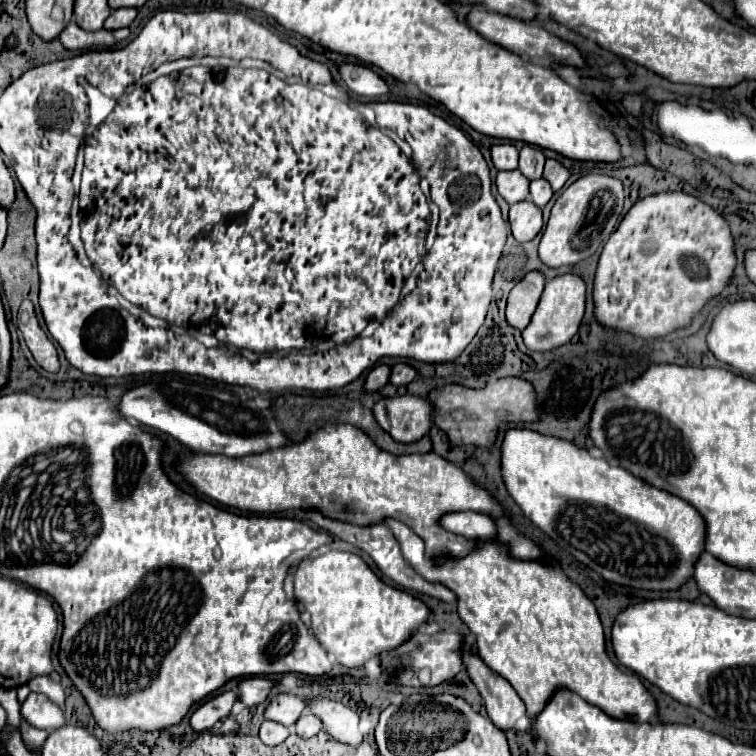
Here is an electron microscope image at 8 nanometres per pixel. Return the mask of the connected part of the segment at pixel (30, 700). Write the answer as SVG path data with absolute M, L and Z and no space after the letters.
M30 694L24 704L22 704L22 718L40 730L56 730L64 724L64 712L52 704L50 700L46 700L46 696L40 694Z

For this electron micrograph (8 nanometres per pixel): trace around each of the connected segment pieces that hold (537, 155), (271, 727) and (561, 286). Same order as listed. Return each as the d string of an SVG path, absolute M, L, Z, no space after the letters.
M530 144L522 146L522 150L520 150L520 172L528 180L536 180L542 176L544 162L546 162L546 156L542 154L540 148L530 146Z
M264 720L262 726L260 726L260 740L268 746L278 746L282 744L286 738L288 738L290 730L284 728L282 724L274 724L274 722L268 722Z
M560 274L548 280L530 324L522 330L524 344L530 350L538 350L538 352L566 344L576 334L584 318L584 308L586 308L586 282L578 274Z

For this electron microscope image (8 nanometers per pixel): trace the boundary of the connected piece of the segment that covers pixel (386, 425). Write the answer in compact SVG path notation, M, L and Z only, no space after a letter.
M418 396L382 398L372 406L376 422L398 442L416 442L430 430L430 402Z

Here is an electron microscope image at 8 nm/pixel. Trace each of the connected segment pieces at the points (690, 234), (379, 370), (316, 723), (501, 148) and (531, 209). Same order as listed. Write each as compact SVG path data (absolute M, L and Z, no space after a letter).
M674 192L674 200L638 200L610 238L600 254L594 278L596 318L608 328L626 330L642 338L666 336L686 326L708 298L724 290L736 266L734 242L724 218L684 192Z
M380 364L376 366L368 378L366 378L366 390L368 392L374 392L374 390L380 390L384 384L388 384L390 380L390 366L388 364Z
M306 714L306 716L302 716L302 720L298 720L294 730L302 738L312 738L322 730L322 720L318 720L314 714Z
M512 144L492 146L492 162L498 170L516 170L518 168L518 150Z
M522 200L510 206L510 228L518 242L532 240L542 230L542 210L532 200Z

